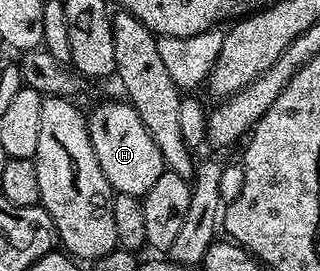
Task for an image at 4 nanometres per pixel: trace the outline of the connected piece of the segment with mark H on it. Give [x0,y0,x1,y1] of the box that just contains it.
[89,101,167,197]

